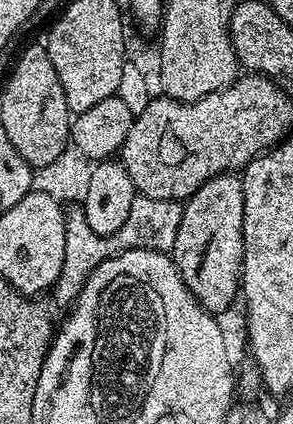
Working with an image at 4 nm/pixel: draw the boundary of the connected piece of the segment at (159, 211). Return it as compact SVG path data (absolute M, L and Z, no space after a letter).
M138 195L131 204L127 220L121 228L110 236L99 236L87 224L82 207L75 206L65 214L65 261L62 263L62 274L52 289L53 302L59 308L68 309L74 305L80 296L89 274L111 256L130 249L153 249L157 252L168 253L176 241L177 228L183 213L180 201L149 199L148 196Z

